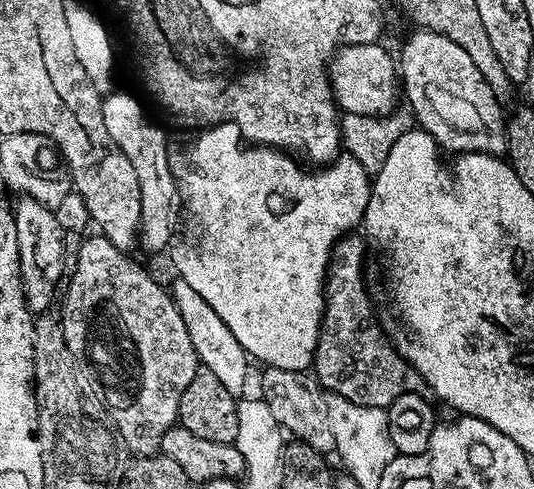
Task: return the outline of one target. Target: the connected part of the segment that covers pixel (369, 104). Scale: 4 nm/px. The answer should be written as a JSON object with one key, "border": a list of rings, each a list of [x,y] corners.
{"border":[[[382,42],[352,43],[335,52],[329,64],[329,78],[333,98],[349,115],[384,116],[396,106],[395,94],[401,91],[401,79],[397,74],[397,63],[382,47]]]}

